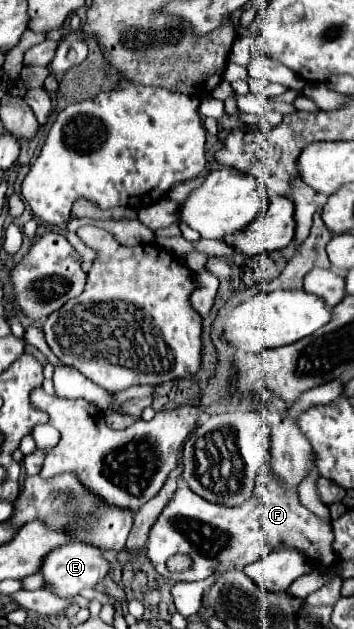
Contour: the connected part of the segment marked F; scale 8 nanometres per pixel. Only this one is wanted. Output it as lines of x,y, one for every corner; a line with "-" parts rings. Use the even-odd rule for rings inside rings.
266,463
262,471
258,471
254,495
250,497
250,501
238,507
222,507
218,503
210,503
190,491
186,483
180,483
174,499
170,499
170,503
164,507
158,521
154,523
148,535
146,549
150,561
160,575
174,581
202,581
216,573
216,569
220,575
232,569
244,569
248,563
266,557
280,545
294,547
296,551
306,555
310,563
330,567
338,563
332,543
332,521
318,519
318,515
306,509
300,503
298,493
282,487
280,479
274,477
270,463
-
176,553
188,555
192,559
192,567
178,573
168,571
166,561

